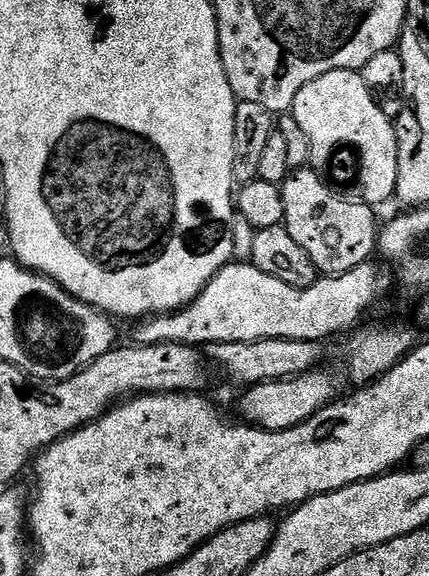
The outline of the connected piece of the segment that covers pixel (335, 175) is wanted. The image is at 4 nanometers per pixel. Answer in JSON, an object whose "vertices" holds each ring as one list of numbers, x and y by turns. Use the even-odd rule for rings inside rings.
{"vertices":[[357,70,330,71,314,79,314,83,306,83,306,87,298,91,290,113,298,119,298,127,302,127,306,139,310,139,311,168,335,193,373,207,380,207,383,201,396,197,396,127,393,118,380,110],[331,165,336,170,328,173]]}

